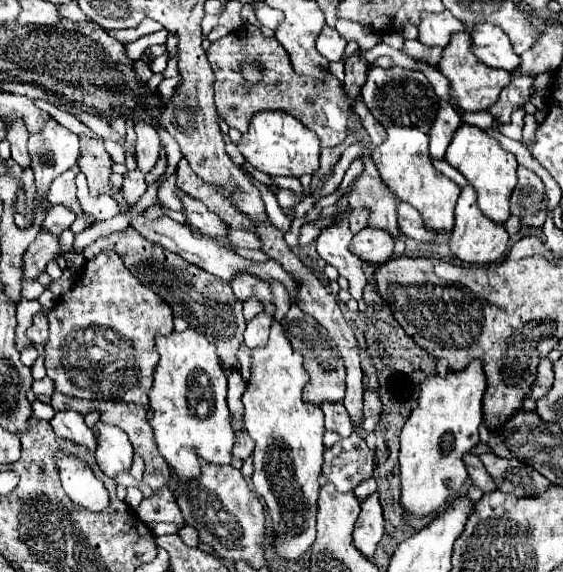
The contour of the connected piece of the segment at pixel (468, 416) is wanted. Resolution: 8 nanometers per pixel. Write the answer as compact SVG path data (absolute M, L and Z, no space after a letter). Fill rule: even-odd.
M471 362L461 372L449 372L447 378L433 376L421 384L417 408L401 430L401 504L413 516L429 516L449 502L467 480L463 454L479 442L479 424L483 422L481 400L485 392L485 374L481 362Z

